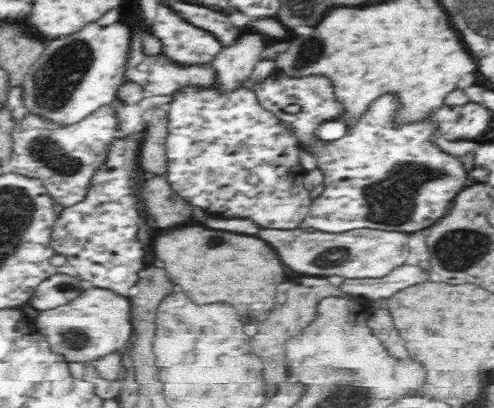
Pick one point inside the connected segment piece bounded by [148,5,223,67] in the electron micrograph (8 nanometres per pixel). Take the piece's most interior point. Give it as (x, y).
(183, 44)

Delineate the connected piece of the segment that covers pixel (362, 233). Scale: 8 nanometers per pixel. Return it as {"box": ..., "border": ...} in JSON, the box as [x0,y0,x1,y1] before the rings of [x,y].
{"box":[258,228,408,278],"border":[[[364,228],[364,230],[348,231],[336,236],[324,232],[300,232],[300,230],[262,230],[258,234],[262,240],[268,240],[284,264],[288,264],[294,272],[310,274],[310,276],[342,276],[342,278],[382,278],[390,274],[400,264],[406,262],[408,256],[408,234],[402,232],[384,232],[383,230]]]}

